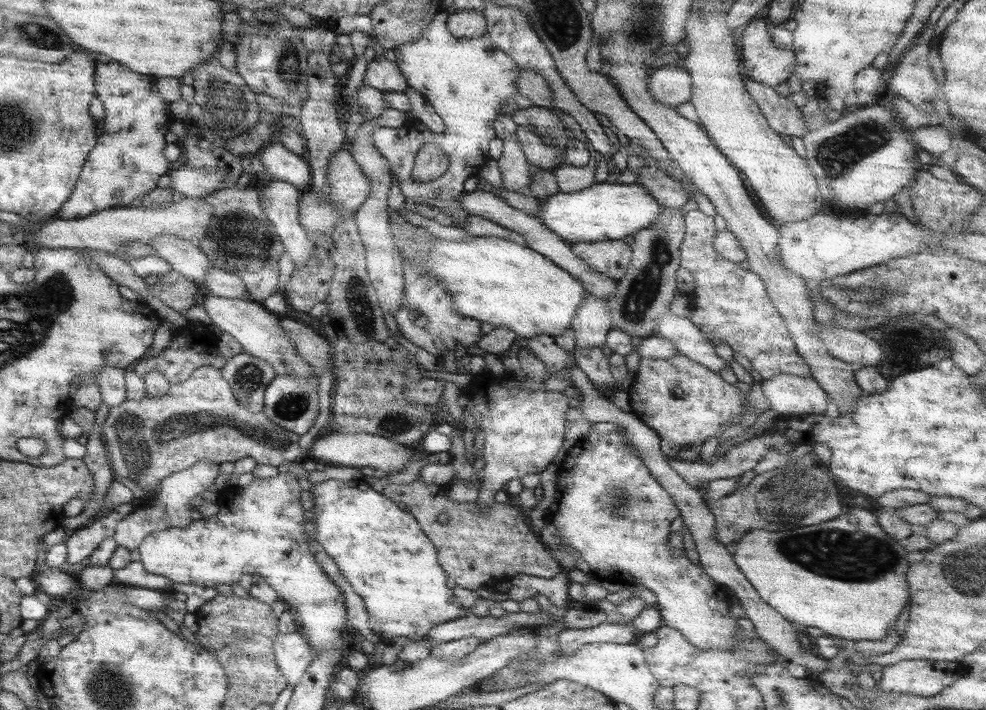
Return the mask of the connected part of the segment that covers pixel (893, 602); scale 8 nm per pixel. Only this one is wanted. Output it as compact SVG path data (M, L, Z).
M853 508L837 516L835 522L829 520L823 524L793 526L789 530L777 532L750 530L733 544L735 551L731 556L757 596L799 629L817 628L829 637L837 636L851 643L858 640L881 640L909 602L906 570L910 562L906 558L908 553L898 542L889 538L884 530L881 532L873 514L876 512Z

